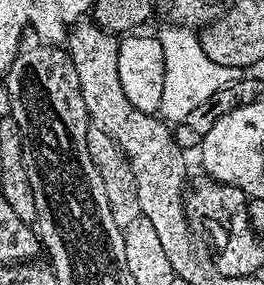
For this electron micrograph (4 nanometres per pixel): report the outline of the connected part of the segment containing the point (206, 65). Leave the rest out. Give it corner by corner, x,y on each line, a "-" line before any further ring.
174,23
168,26
164,33
158,34
159,41
164,45
165,85
157,113
164,122
178,123
201,107
201,103
205,103
205,99
209,99
209,95
213,95
220,85
236,80
237,73
227,66
213,63
202,51
198,36
190,28

